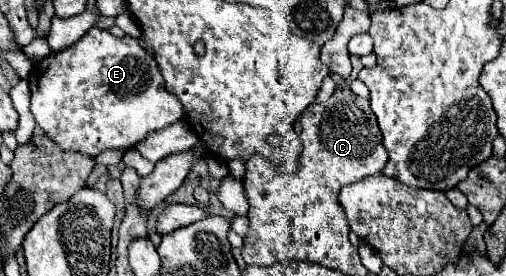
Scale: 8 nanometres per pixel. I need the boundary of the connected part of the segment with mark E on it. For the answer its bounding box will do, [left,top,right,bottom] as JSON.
[29,27,183,157]

